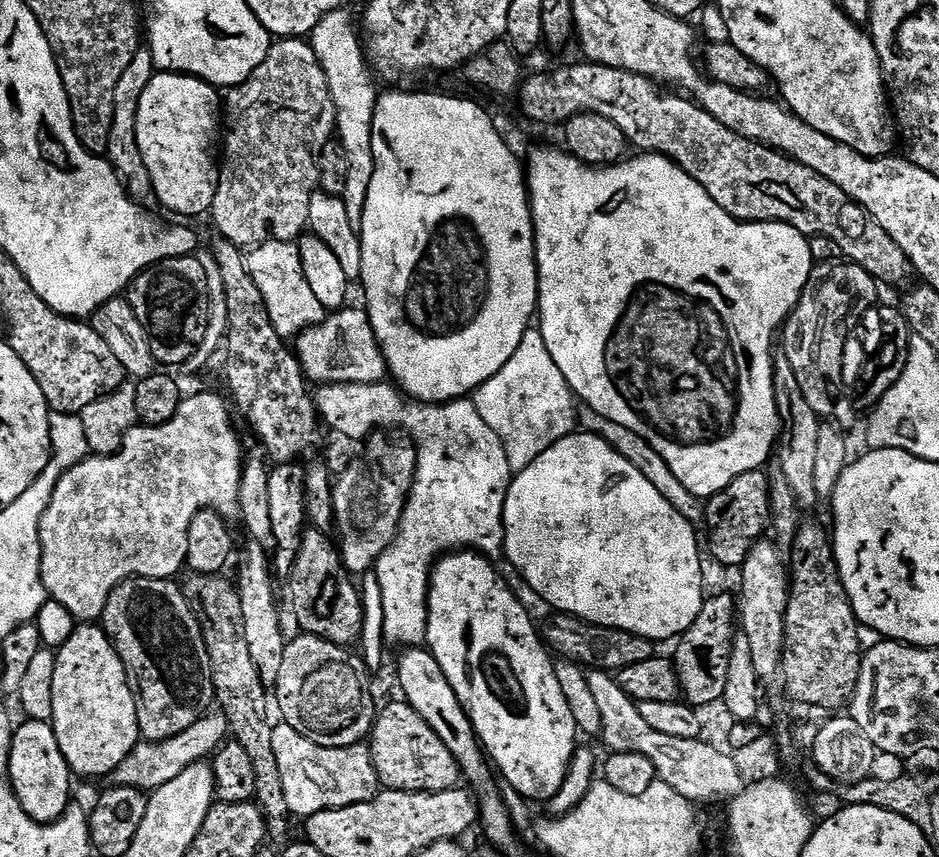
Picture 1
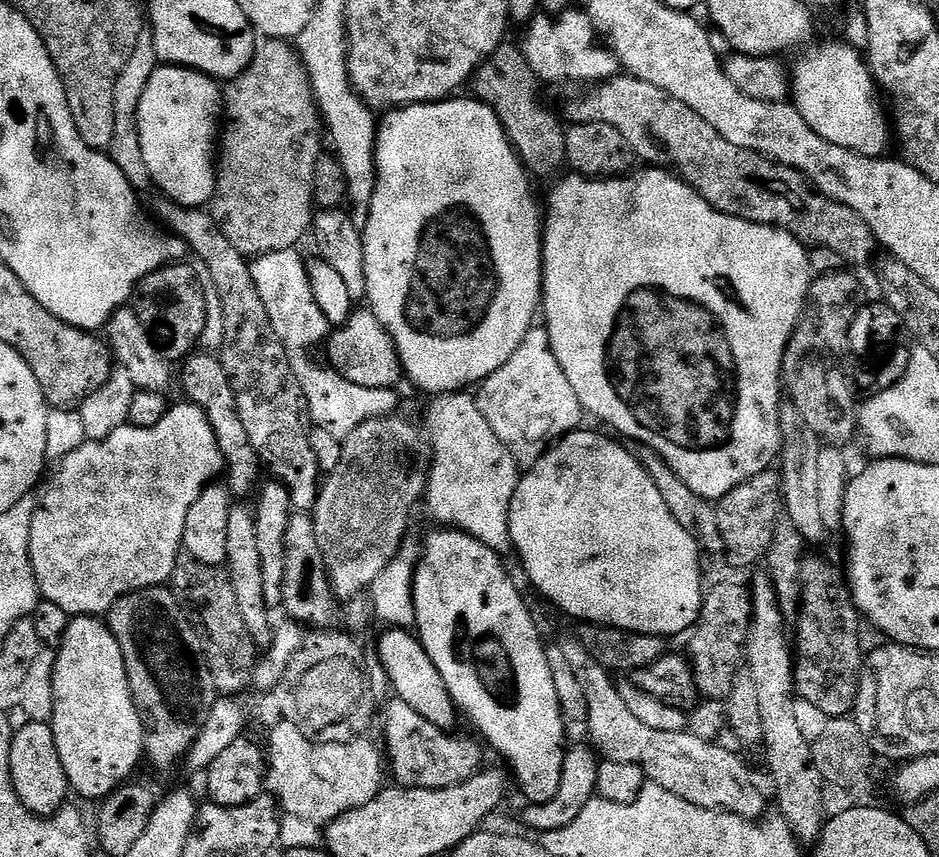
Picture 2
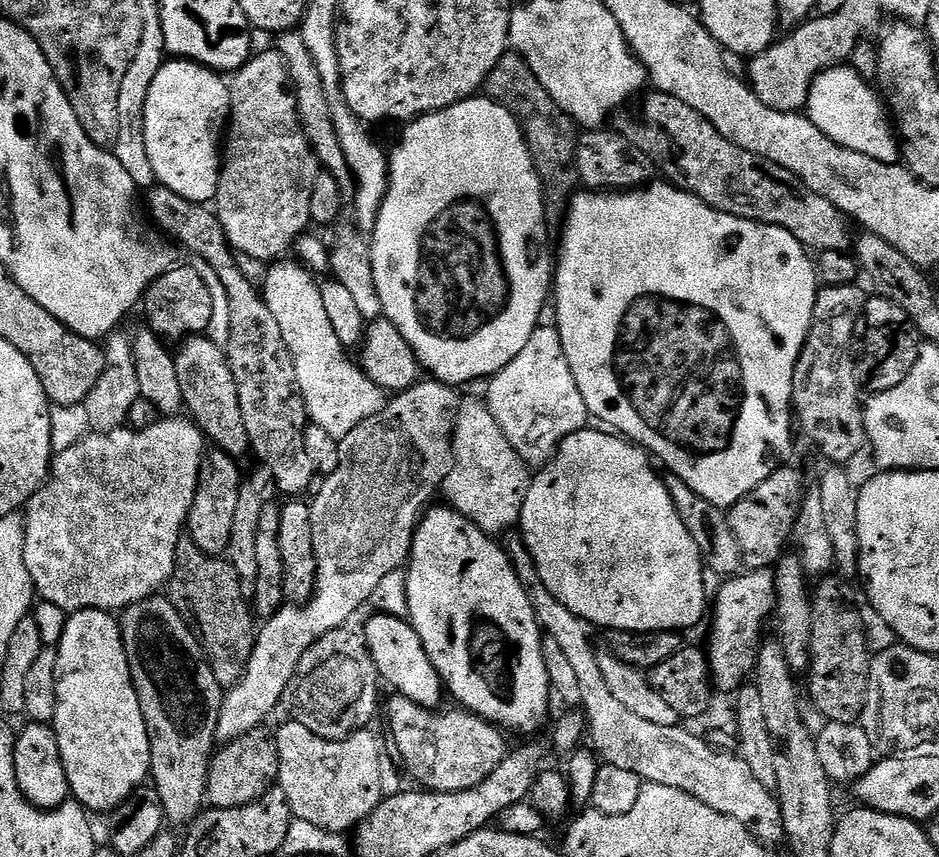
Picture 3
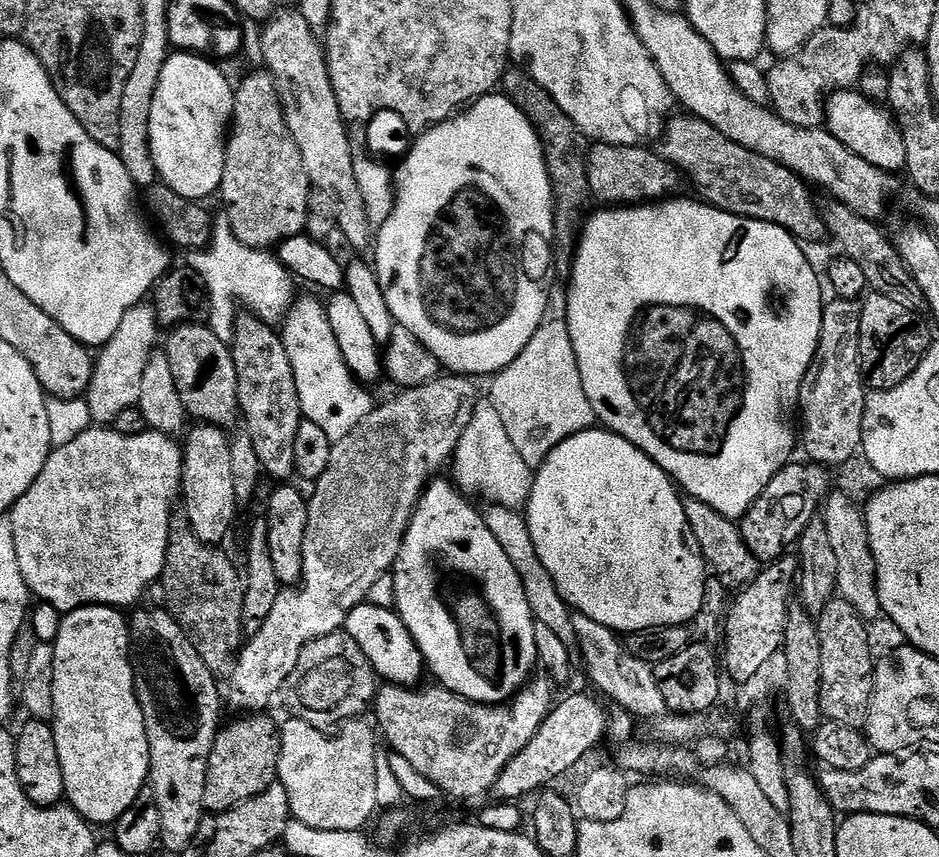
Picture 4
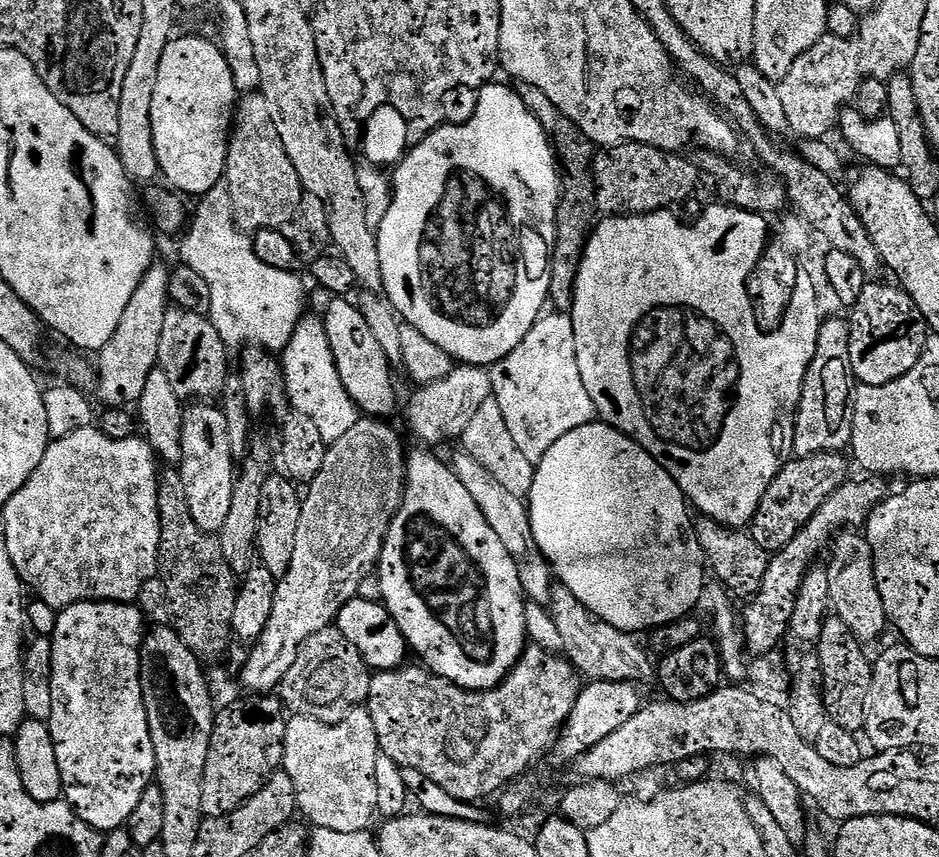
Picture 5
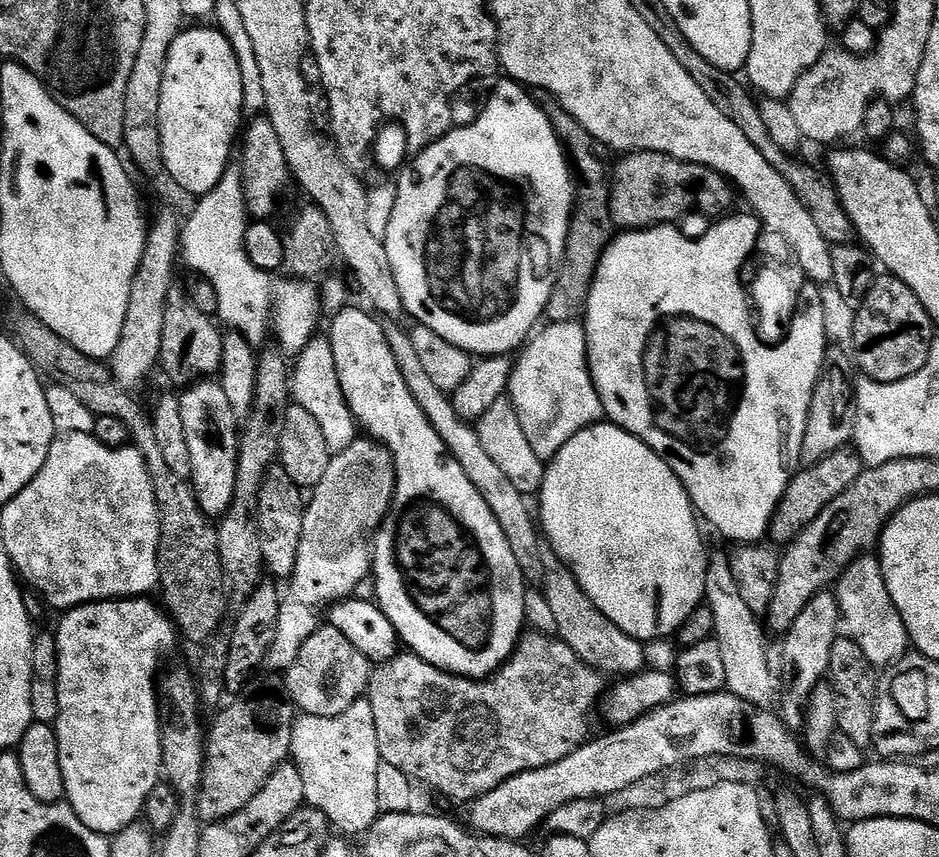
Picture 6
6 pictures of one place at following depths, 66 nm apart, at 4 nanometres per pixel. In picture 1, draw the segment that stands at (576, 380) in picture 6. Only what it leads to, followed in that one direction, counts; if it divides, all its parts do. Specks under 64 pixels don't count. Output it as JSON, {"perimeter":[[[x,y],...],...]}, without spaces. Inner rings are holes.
{"perimeter":[[[538,330],[522,334],[522,342],[518,342],[518,350],[514,350],[510,362],[474,393],[478,414],[502,442],[514,474],[526,470],[554,442],[572,435],[578,424],[572,400],[573,390],[554,358],[550,358],[550,350],[546,350],[546,342]]]}

